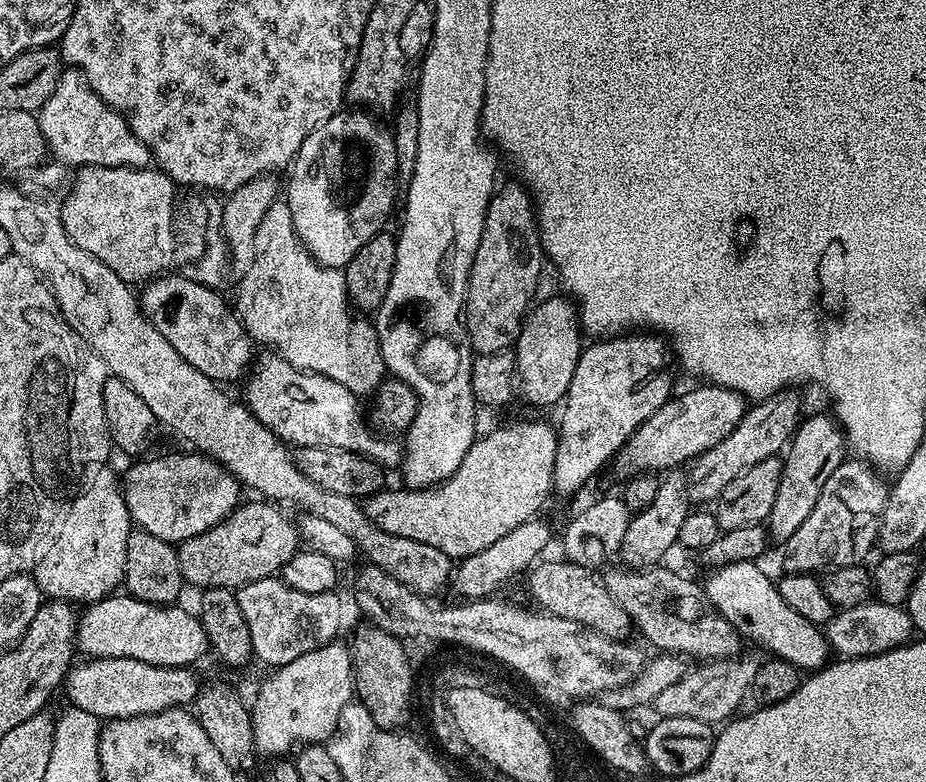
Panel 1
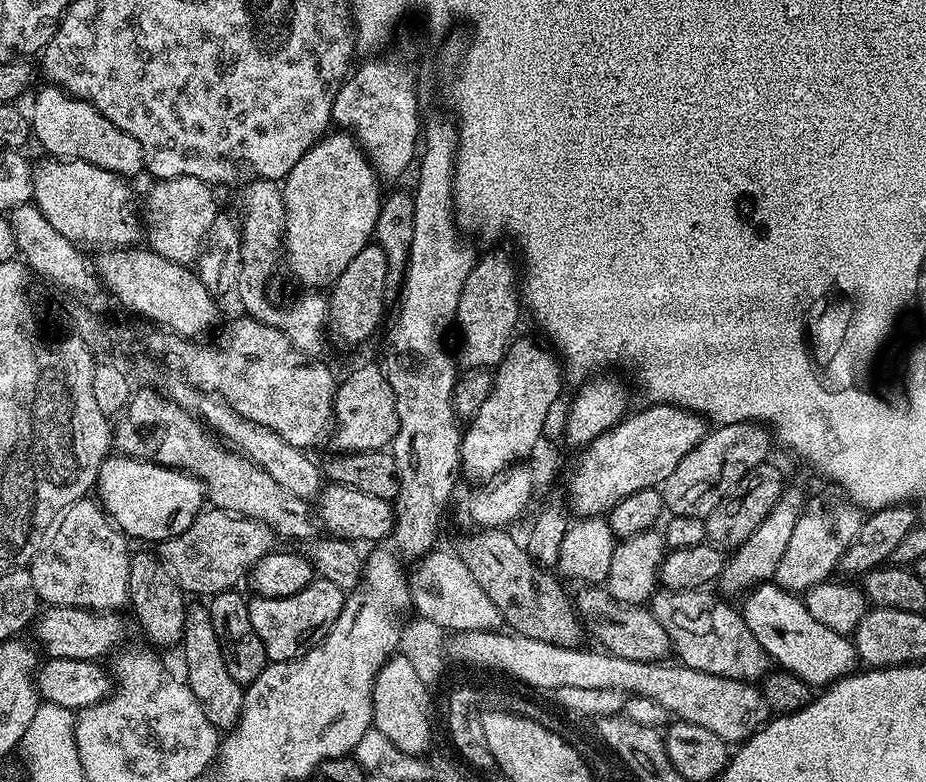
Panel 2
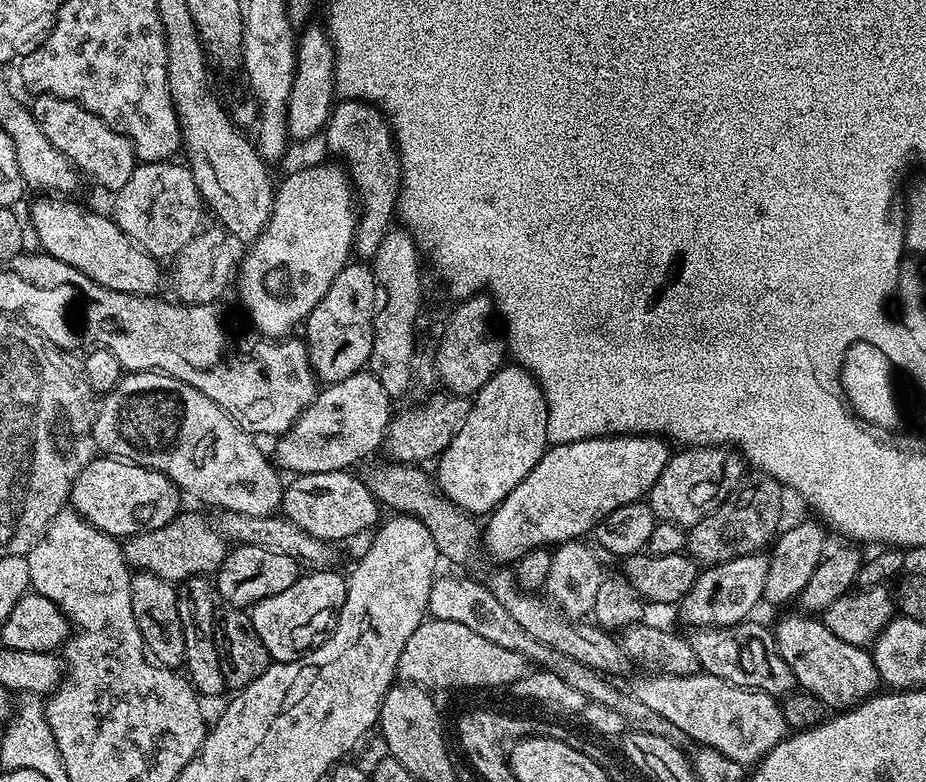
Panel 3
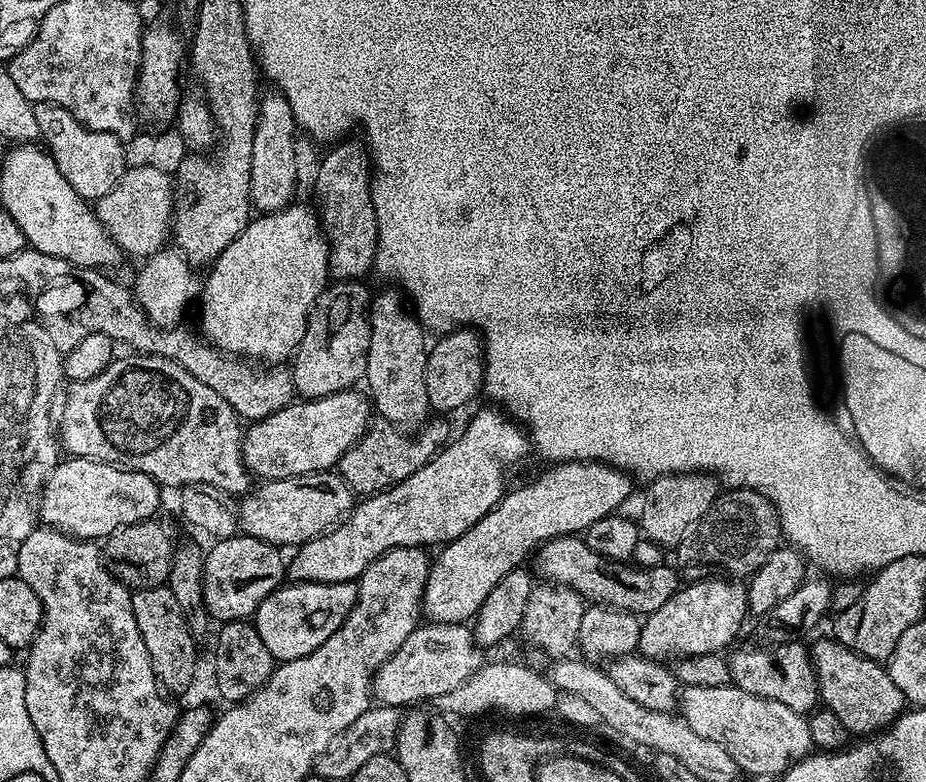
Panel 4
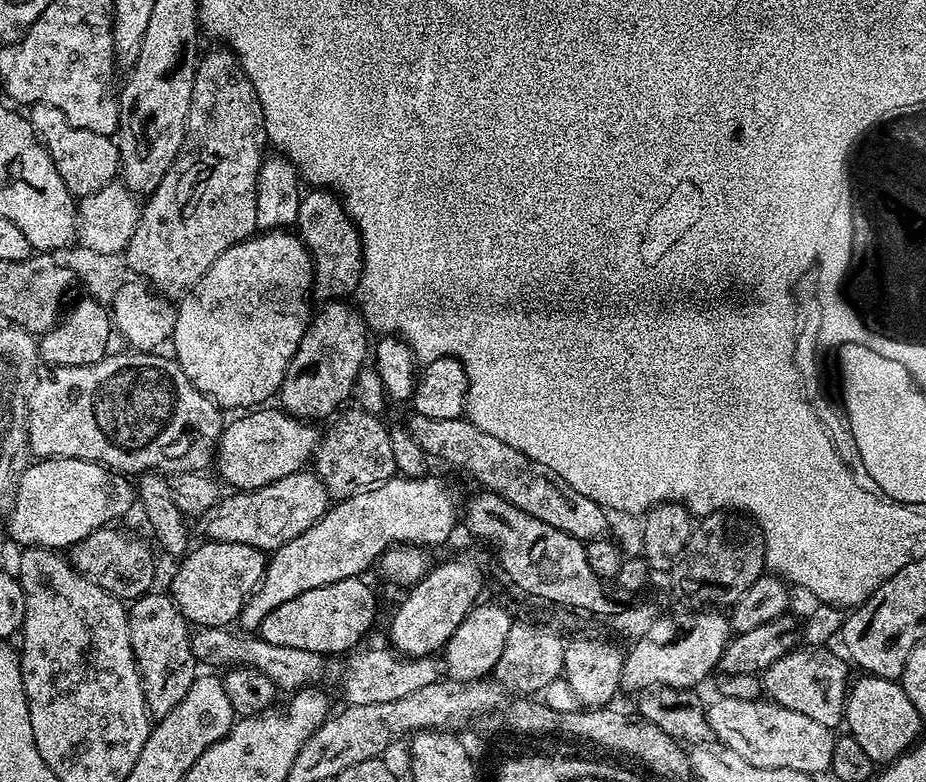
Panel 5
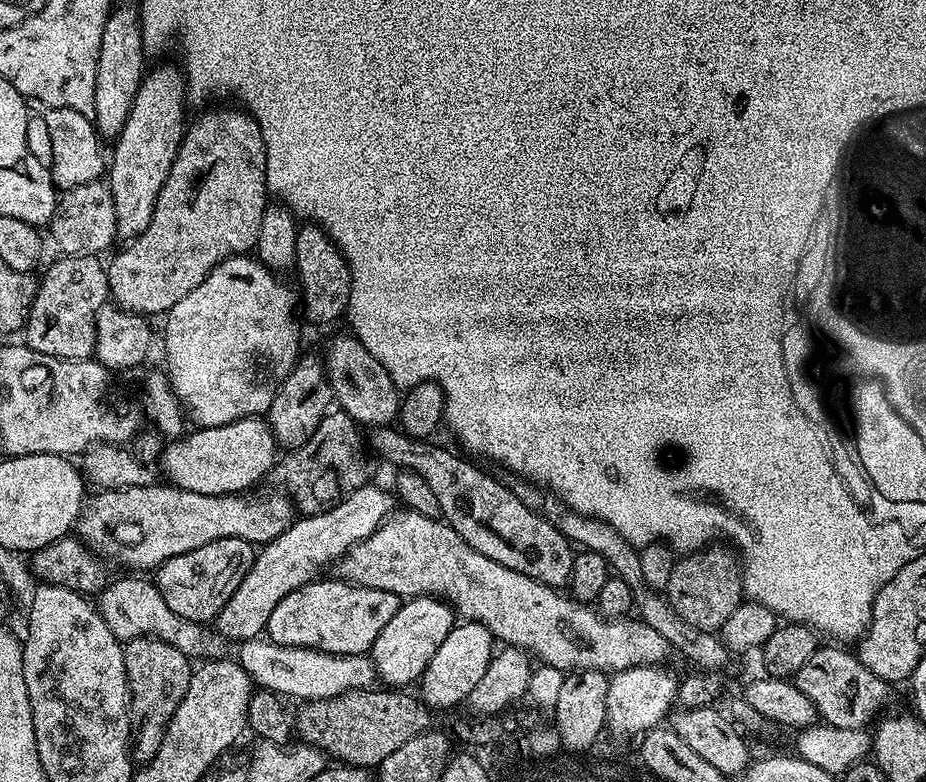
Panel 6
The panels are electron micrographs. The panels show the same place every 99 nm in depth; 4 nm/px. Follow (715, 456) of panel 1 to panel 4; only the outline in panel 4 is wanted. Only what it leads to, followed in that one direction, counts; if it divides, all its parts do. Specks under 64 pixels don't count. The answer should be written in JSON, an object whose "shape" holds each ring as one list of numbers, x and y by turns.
{"shape":[[679,472,674,475,659,476,651,481,642,500,638,524,641,533,666,550,675,549,685,539,696,523,714,505,719,495,717,479,709,473]]}

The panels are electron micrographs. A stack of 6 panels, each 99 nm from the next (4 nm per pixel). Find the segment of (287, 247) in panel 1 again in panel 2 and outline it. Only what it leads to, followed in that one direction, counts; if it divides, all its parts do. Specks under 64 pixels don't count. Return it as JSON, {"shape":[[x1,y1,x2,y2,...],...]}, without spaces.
{"shape":[[252,178,240,192,240,245,242,262,236,283,235,295,240,295,240,304,245,313,260,324,269,324,286,334,294,347,305,354,316,354,324,344,328,322,328,301,319,291,304,290,285,308,272,304,268,297,268,279,276,268,276,259,282,256,284,238,284,194,281,185,274,180]]}

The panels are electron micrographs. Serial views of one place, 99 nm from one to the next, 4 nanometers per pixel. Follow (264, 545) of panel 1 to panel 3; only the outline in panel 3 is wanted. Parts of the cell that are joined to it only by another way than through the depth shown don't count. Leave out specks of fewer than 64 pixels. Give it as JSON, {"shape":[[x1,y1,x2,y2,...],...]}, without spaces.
{"shape":[[187,510,177,512,173,520,166,522,166,526,127,537,122,547,129,569,158,574,158,578,173,582,214,574,226,555,225,541,216,533,211,519]]}

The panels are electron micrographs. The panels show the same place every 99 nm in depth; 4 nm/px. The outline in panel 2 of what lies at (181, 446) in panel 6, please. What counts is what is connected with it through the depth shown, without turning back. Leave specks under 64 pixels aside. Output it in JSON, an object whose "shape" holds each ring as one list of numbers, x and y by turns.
{"shape":[[364,364,342,380,336,389,332,418,334,427,330,432,330,441,337,453,379,452,387,449,396,437,400,419,396,413,394,390,384,376,383,367]]}

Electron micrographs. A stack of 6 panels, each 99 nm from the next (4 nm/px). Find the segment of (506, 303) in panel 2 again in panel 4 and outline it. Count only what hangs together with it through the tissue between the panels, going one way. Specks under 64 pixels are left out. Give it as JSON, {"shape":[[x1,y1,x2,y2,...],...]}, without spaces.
{"shape":[[467,327,467,328,457,328,454,332,446,332,443,333,439,337,440,340,437,342,436,345,434,343,429,347,428,349,428,361,426,362,426,368,425,368,425,378,426,378,426,394,428,395,428,407,429,409,435,410,436,408,438,411,437,413,440,414,448,414,444,412,452,412,455,410,455,408,460,408,463,406,463,404,468,404,471,402,472,399,475,398,477,395,478,397,481,395,483,386,484,386,484,341,480,335,479,332]]}

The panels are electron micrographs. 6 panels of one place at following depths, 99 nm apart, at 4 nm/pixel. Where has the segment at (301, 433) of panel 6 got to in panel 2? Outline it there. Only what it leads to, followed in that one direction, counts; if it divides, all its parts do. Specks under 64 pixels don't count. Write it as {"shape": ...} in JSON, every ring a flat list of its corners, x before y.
{"shape":[[370,242,358,254,354,254,350,266,338,274,336,283,331,285,328,301,327,331,332,332,344,344,360,344,372,336,372,331,380,324,384,316,384,298,386,298,387,262,386,254,375,242]]}

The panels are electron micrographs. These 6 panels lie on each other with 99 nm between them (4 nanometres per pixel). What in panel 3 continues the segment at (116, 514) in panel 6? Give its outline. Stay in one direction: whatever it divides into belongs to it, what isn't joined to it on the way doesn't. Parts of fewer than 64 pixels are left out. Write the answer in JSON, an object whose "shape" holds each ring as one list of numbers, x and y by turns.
{"shape":[[345,470,343,472,305,472,297,475,293,479,296,481,285,487,284,496,280,499,280,508,284,519,304,530,306,534,314,534,314,538,322,538,329,542,348,540,351,536,366,531,367,528,375,529,381,519,381,505,377,504,376,499,370,494,363,479,359,475,351,476,352,474,351,471]]}

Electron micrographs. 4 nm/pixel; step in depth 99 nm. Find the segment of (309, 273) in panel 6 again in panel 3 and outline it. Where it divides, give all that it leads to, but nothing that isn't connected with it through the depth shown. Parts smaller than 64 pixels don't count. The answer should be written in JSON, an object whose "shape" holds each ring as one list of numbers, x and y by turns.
{"shape":[[340,100,328,115,322,140,328,143,329,150,337,156,333,157,346,169,358,201,355,255,361,261,371,261,388,230,393,227,401,189,400,151,396,149,396,138,388,117,375,104,367,104,365,100]]}

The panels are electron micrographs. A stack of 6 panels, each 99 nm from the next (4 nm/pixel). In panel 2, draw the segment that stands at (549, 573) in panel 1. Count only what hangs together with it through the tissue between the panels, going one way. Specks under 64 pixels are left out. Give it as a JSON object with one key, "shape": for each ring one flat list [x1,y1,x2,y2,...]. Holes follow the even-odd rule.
{"shape":[[584,586,574,596,574,607,578,619,584,625,587,635,597,640,601,649,618,658,630,658,630,662,655,664,672,652,672,643,658,623,658,618,647,607,639,604,623,604,613,598,604,586],[600,643,600,644,599,644]]}

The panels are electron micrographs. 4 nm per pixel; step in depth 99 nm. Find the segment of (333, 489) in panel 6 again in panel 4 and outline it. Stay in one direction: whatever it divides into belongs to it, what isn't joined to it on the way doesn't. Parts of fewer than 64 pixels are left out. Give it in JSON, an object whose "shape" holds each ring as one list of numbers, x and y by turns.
{"shape":[[376,418,368,425,358,443,346,454,342,454,338,474,347,482,353,493,361,497,371,496,373,492,384,492,396,484,401,484,414,470,426,466,429,460,449,443,447,419,429,419,415,434,409,435,391,424,388,420]]}

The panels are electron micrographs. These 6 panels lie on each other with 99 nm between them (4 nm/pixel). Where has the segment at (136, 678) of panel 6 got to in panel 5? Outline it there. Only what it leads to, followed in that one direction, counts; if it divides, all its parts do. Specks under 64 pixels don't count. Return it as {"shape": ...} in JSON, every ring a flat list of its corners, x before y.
{"shape":[[159,590,145,592,137,600,131,601,128,625,130,646,140,671,140,685,146,698,148,715,159,718,170,714,170,710,174,710,174,706,186,698,186,690,190,690,198,675,198,661,192,652,190,625,172,601,171,595,164,593,163,596]]}

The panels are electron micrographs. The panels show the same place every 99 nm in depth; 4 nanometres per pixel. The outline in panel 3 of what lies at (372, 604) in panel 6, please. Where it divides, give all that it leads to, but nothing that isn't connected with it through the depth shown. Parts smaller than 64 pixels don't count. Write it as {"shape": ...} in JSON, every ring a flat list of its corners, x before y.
{"shape":[[312,570,301,574,294,586,282,590,282,594,262,598,252,605,250,615,254,630,258,630,258,638,262,638,262,646,266,646,269,657,285,664,317,648,334,630,347,593,347,579,339,576,336,570]]}

